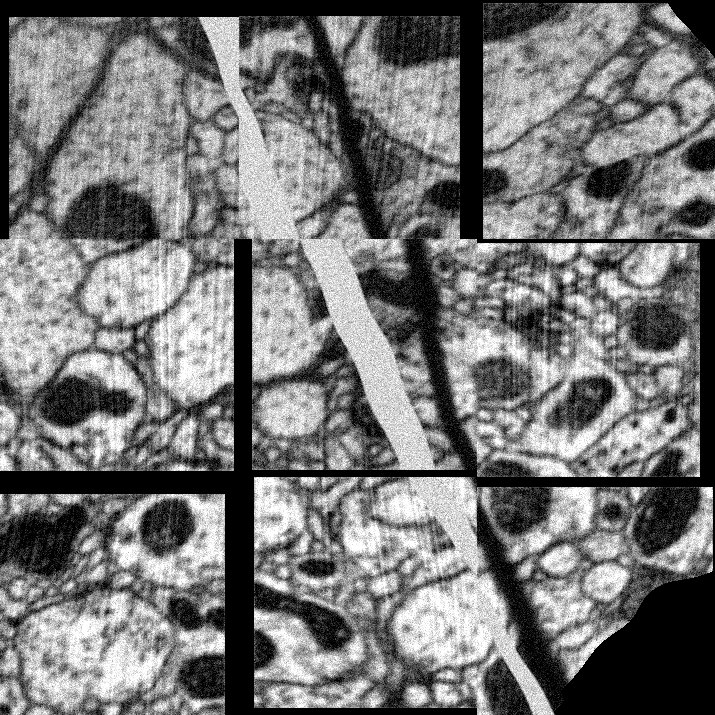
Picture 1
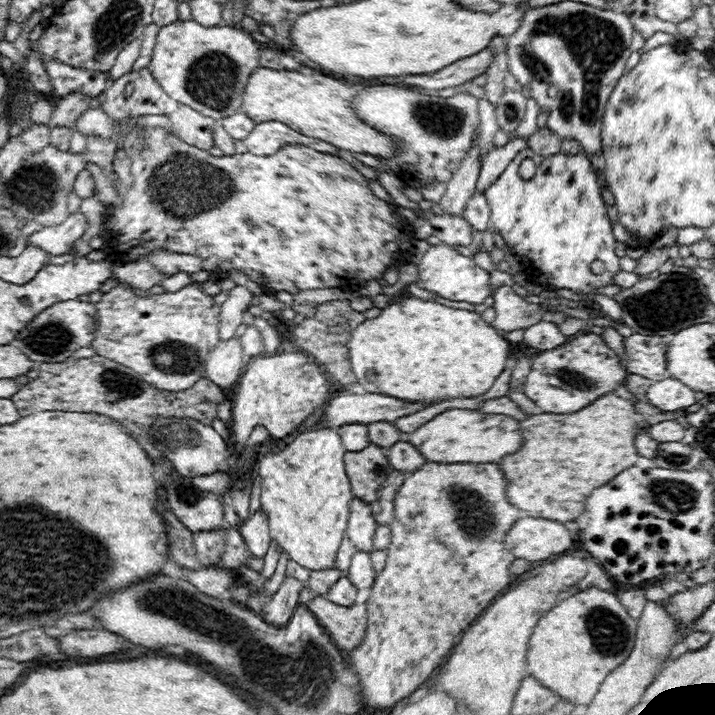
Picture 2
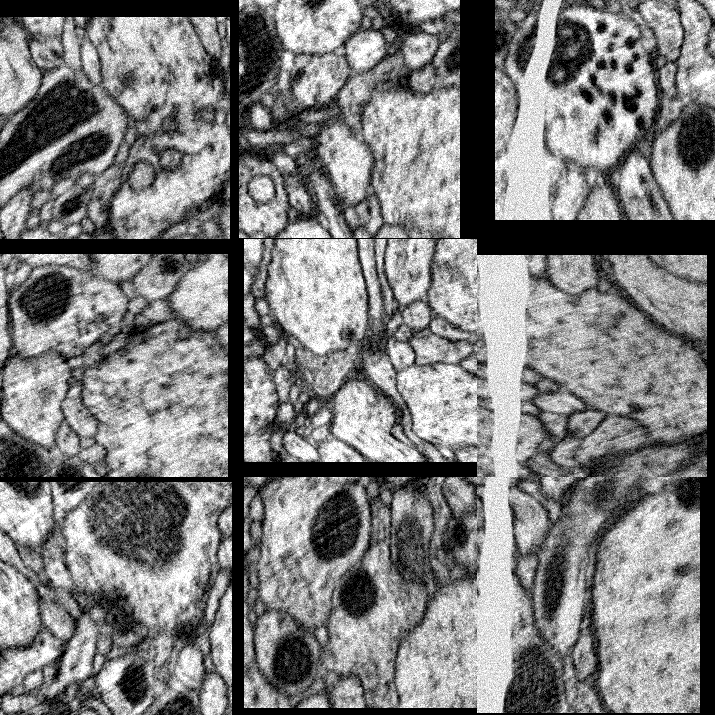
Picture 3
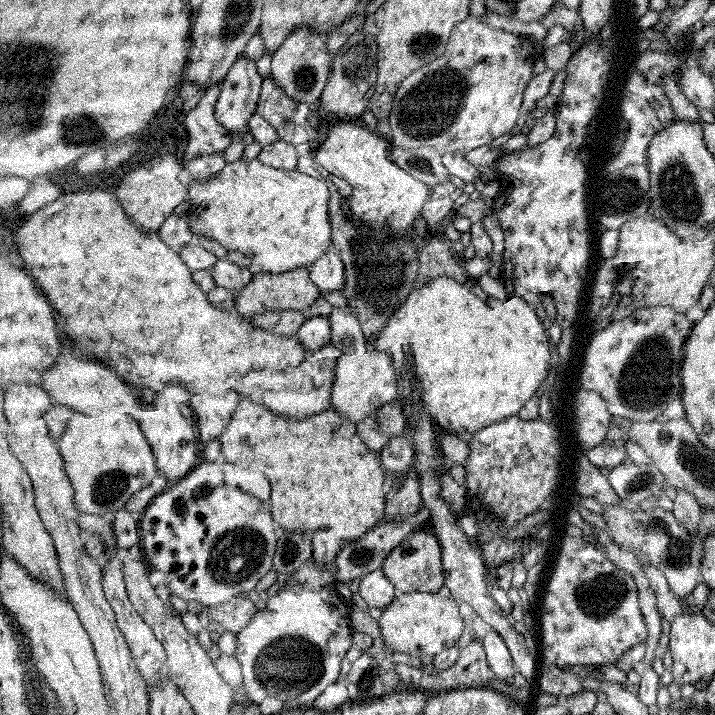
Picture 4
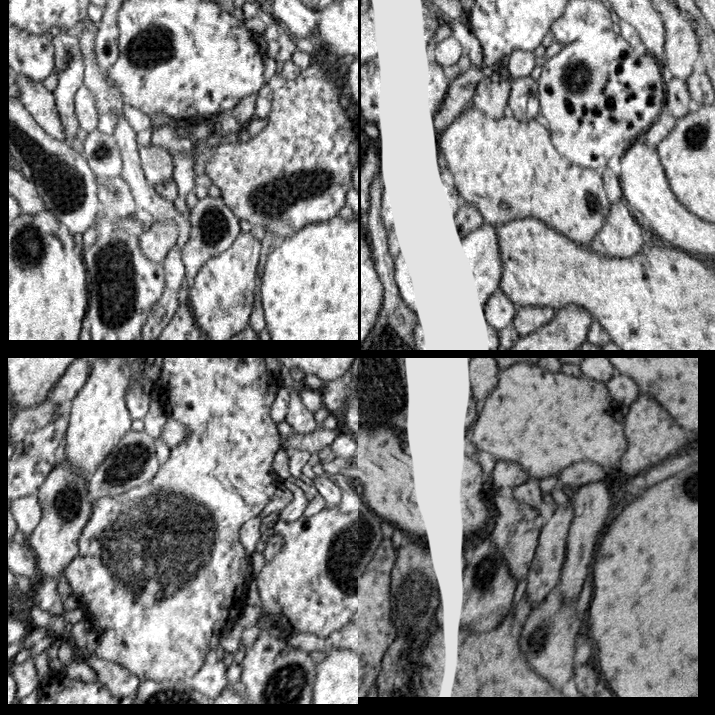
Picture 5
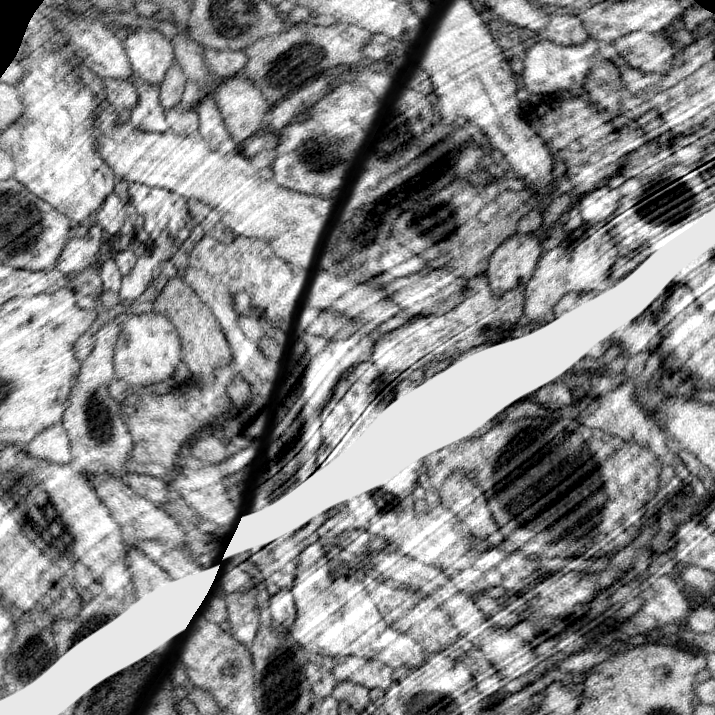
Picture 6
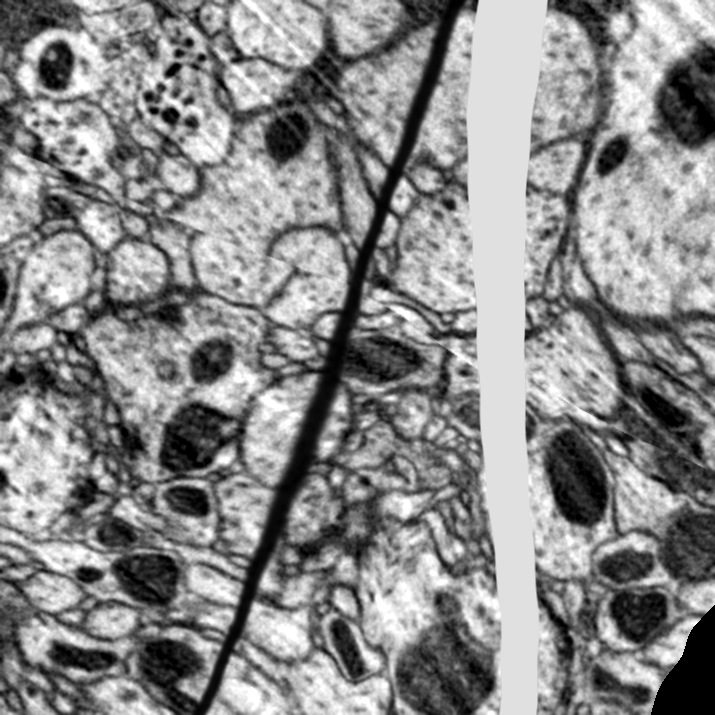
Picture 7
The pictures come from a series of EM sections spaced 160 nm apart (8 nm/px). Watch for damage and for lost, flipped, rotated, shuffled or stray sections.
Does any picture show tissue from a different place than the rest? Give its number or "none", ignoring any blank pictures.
6

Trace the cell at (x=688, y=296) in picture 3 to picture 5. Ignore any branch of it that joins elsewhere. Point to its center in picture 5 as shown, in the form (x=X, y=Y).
(x=644, y=184)

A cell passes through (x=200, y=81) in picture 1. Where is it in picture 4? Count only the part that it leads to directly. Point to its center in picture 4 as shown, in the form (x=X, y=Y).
(x=148, y=193)

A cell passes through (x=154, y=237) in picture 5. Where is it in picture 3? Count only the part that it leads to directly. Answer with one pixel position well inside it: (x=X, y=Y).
(x=116, y=262)

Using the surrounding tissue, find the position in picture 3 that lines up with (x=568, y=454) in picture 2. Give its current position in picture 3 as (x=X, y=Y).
(x=436, y=162)

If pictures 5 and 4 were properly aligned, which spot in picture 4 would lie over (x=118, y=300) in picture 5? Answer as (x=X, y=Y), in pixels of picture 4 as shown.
(x=658, y=346)

